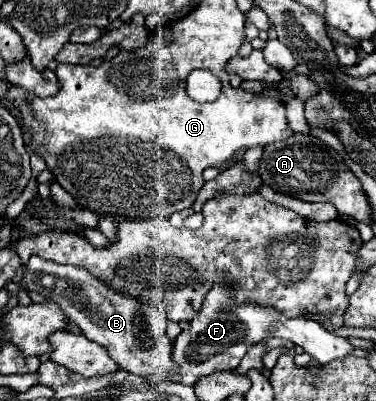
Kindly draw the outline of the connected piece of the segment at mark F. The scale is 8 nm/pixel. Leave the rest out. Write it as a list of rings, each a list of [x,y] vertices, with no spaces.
[[[215,283],[205,295],[199,313],[189,321],[189,325],[181,331],[181,335],[175,341],[173,361],[177,361],[177,367],[179,367],[177,383],[193,385],[199,377],[209,375],[213,371],[235,369],[251,345],[269,337],[293,341],[297,347],[301,347],[321,365],[333,359],[347,357],[353,349],[347,339],[333,335],[331,331],[323,329],[317,321],[311,321],[305,317],[287,319],[279,315],[273,307],[263,307],[257,303],[237,303],[227,283]]]

